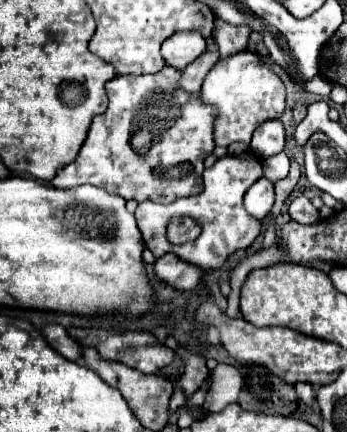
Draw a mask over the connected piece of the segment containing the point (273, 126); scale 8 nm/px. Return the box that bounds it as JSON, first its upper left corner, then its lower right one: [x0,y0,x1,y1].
[250,119,286,159]

